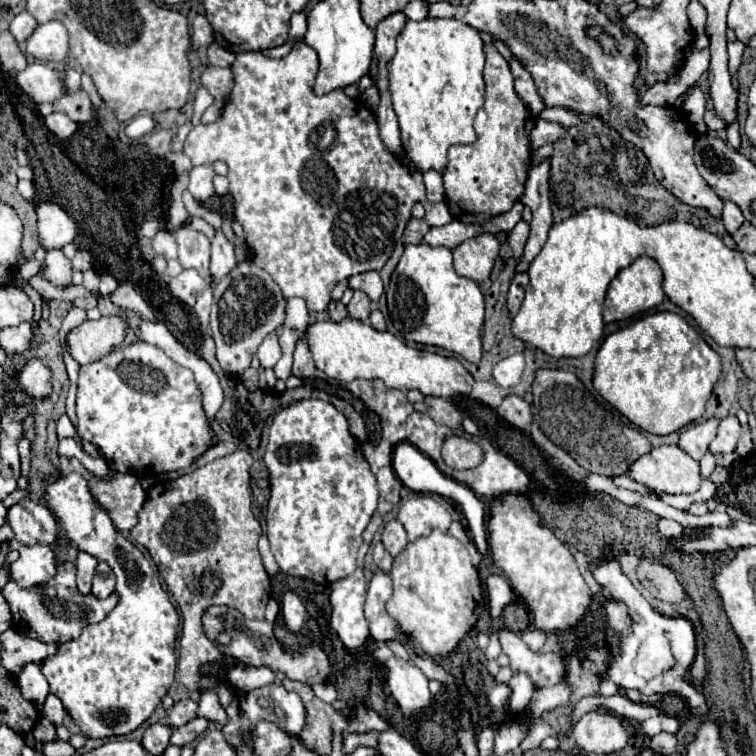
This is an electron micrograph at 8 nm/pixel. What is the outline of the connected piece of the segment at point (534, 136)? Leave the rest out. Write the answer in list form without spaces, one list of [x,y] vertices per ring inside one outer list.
[[[538,119],[536,127],[534,127],[532,133],[530,133],[530,147],[532,147],[532,151],[536,151],[536,149],[540,149],[542,145],[554,143],[556,139],[560,139],[560,137],[564,137],[564,135],[566,135],[566,129],[564,129],[562,125]]]

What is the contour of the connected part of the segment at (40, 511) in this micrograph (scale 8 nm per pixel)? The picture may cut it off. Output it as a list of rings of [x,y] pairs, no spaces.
[[[22,499],[22,501],[18,501],[16,505],[12,505],[8,509],[8,525],[12,527],[14,539],[20,541],[26,547],[32,547],[32,545],[50,545],[58,537],[58,525],[56,525],[52,513],[48,511],[48,507],[42,505],[40,501],[32,501],[32,499]]]

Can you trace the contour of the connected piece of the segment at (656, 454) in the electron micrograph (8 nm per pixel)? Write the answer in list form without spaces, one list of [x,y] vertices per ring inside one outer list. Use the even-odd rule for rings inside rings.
[[[660,445],[634,461],[626,473],[658,493],[694,493],[700,487],[700,467],[676,445]]]

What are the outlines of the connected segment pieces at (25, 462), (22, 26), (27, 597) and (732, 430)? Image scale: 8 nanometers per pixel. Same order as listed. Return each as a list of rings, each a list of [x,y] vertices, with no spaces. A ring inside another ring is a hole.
[[[23,438],[18,444],[21,461],[21,474],[18,479],[18,488],[22,488],[22,485],[28,484],[28,474],[30,471],[30,441],[27,438]]]
[[[20,11],[18,15],[14,15],[14,19],[10,21],[10,33],[18,39],[18,41],[26,41],[30,37],[30,33],[36,29],[36,19],[28,13],[28,11]]]
[[[56,559],[56,575],[42,583],[42,585],[32,585],[32,587],[18,587],[16,581],[8,581],[6,587],[2,589],[4,599],[10,605],[12,611],[12,627],[28,637],[40,639],[42,643],[66,643],[74,637],[78,637],[78,633],[90,625],[90,623],[98,623],[106,617],[106,613],[110,613],[110,609],[114,609],[114,605],[118,603],[116,593],[110,595],[108,599],[96,599],[94,595],[86,595],[82,597],[76,589],[76,577],[74,577],[74,563],[64,561],[64,559]]]
[[[728,415],[726,419],[720,421],[716,439],[710,443],[710,451],[712,453],[732,453],[736,449],[740,433],[742,433],[742,427],[736,415]]]

